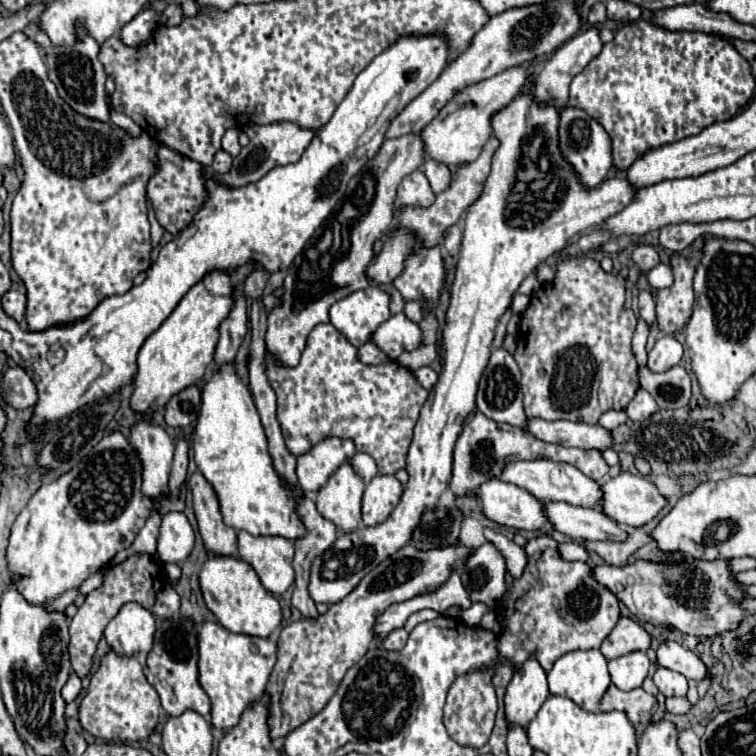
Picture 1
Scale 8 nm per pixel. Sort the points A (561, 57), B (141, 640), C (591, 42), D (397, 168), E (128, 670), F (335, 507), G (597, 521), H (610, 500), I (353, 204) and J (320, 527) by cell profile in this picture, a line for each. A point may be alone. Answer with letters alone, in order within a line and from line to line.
A C
B
D I
E
F
G
H
J

